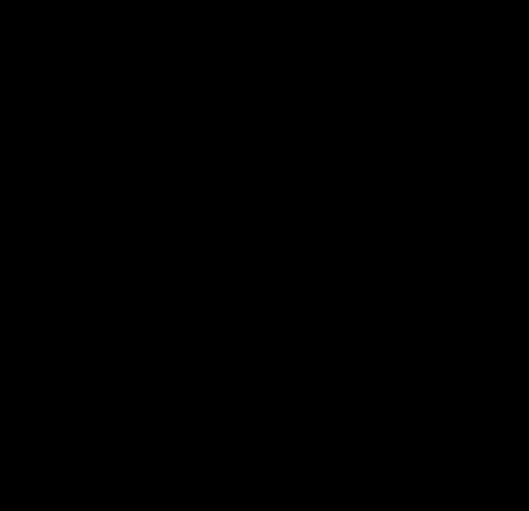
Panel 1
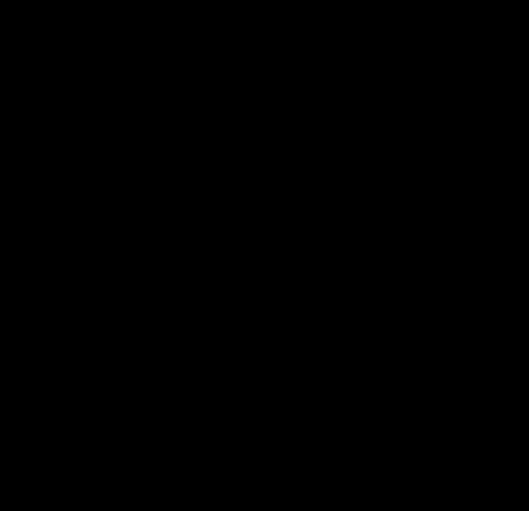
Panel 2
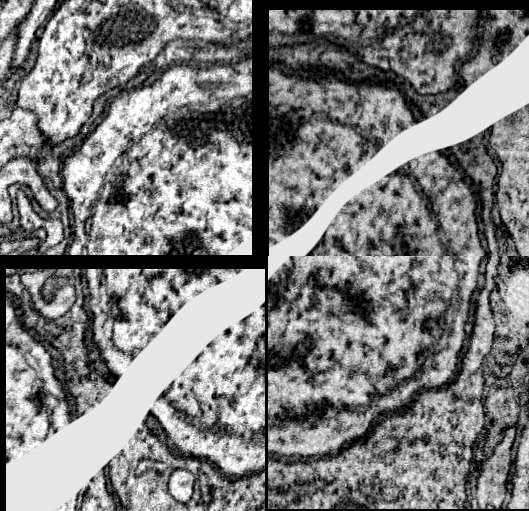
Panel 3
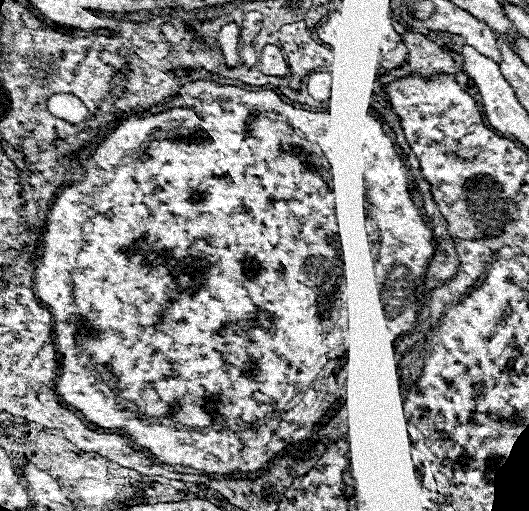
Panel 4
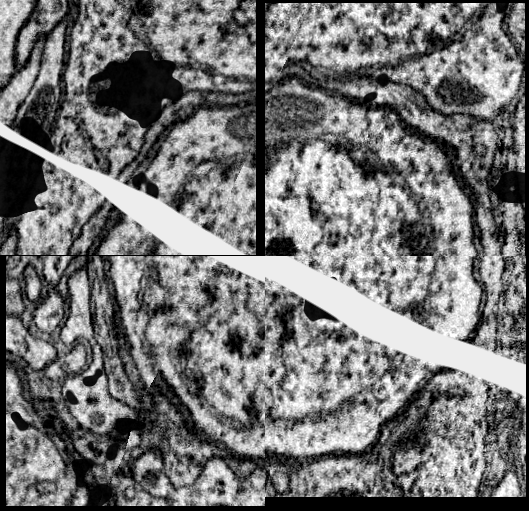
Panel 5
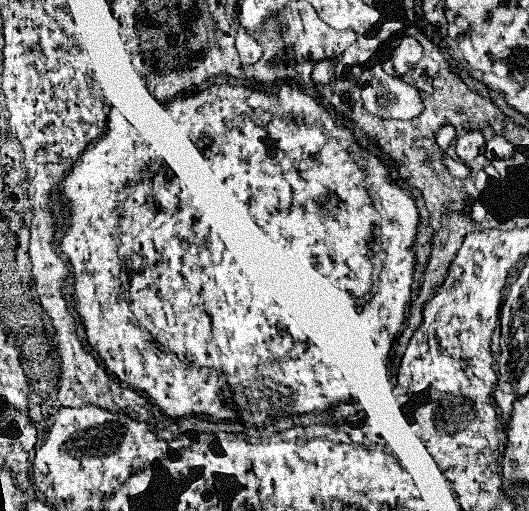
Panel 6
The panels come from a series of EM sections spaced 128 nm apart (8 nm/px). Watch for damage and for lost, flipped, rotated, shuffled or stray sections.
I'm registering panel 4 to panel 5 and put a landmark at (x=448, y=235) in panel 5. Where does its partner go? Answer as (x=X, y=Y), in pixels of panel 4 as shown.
(x=190, y=425)

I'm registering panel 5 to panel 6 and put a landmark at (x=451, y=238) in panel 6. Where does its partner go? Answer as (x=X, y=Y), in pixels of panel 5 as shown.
(x=94, y=274)

